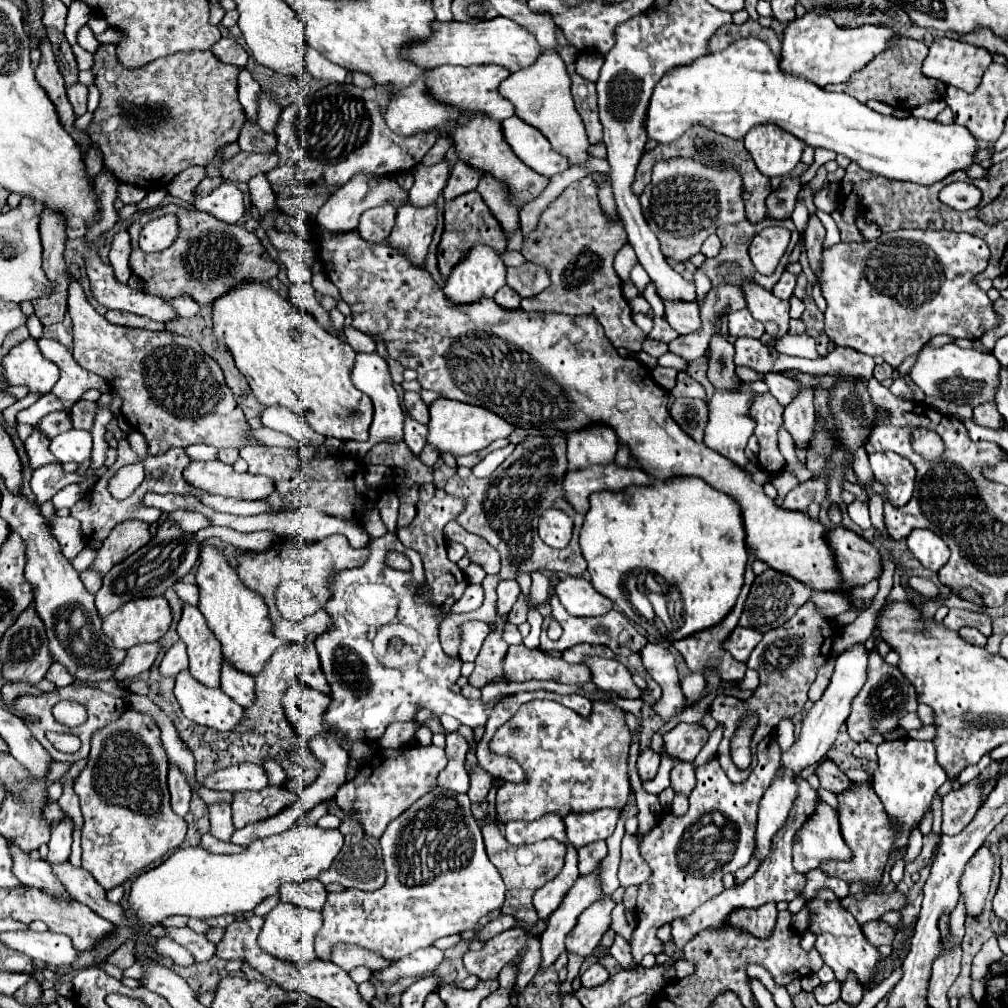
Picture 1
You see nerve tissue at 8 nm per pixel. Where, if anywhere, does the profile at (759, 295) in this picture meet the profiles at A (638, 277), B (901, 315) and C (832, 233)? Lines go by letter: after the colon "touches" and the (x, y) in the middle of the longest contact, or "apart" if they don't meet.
A: apart
B: apart
C: apart

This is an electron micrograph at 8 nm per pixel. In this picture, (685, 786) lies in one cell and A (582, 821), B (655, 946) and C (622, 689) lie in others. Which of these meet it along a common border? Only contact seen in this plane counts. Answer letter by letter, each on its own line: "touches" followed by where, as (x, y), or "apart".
A: apart
B: touches (695, 783)
C: apart

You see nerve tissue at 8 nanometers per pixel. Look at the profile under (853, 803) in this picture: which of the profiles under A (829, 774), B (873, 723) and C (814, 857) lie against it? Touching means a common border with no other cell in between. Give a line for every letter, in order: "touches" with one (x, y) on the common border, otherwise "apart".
A: touches (845, 790)
B: apart
C: touches (845, 843)

